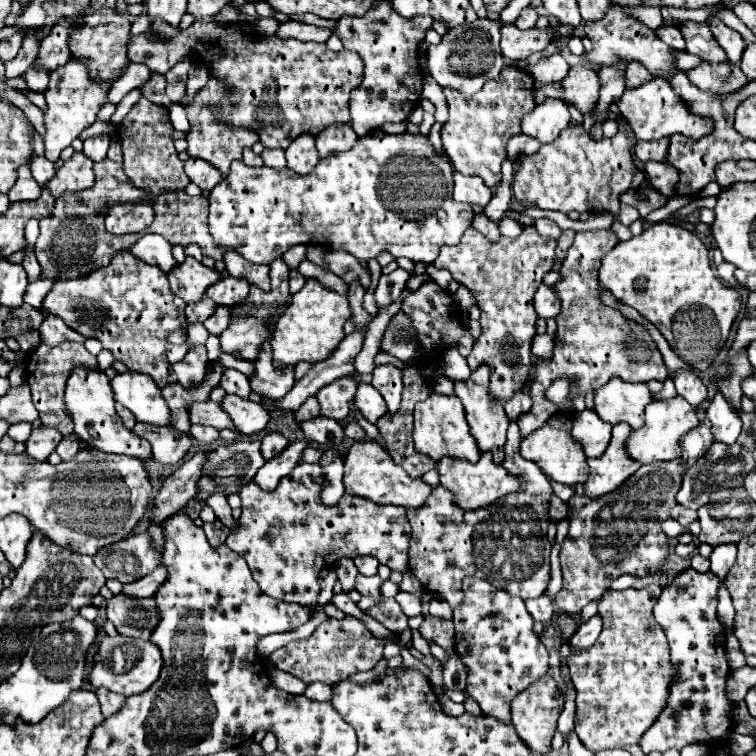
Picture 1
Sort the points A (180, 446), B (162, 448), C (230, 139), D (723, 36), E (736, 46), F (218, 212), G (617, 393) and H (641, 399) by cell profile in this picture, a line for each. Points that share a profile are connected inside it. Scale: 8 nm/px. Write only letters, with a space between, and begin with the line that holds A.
A B
C
D E
F
G H

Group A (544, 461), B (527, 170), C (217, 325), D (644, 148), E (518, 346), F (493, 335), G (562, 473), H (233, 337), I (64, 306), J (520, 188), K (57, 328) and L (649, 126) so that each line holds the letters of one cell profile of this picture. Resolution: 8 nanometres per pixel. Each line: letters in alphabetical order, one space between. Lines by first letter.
A G
B J
C
D
E F
H
I
K
L

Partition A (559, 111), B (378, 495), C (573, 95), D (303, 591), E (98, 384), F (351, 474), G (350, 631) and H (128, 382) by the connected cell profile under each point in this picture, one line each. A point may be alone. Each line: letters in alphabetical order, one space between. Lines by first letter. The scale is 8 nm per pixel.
A
B F
C
D
E
G
H

